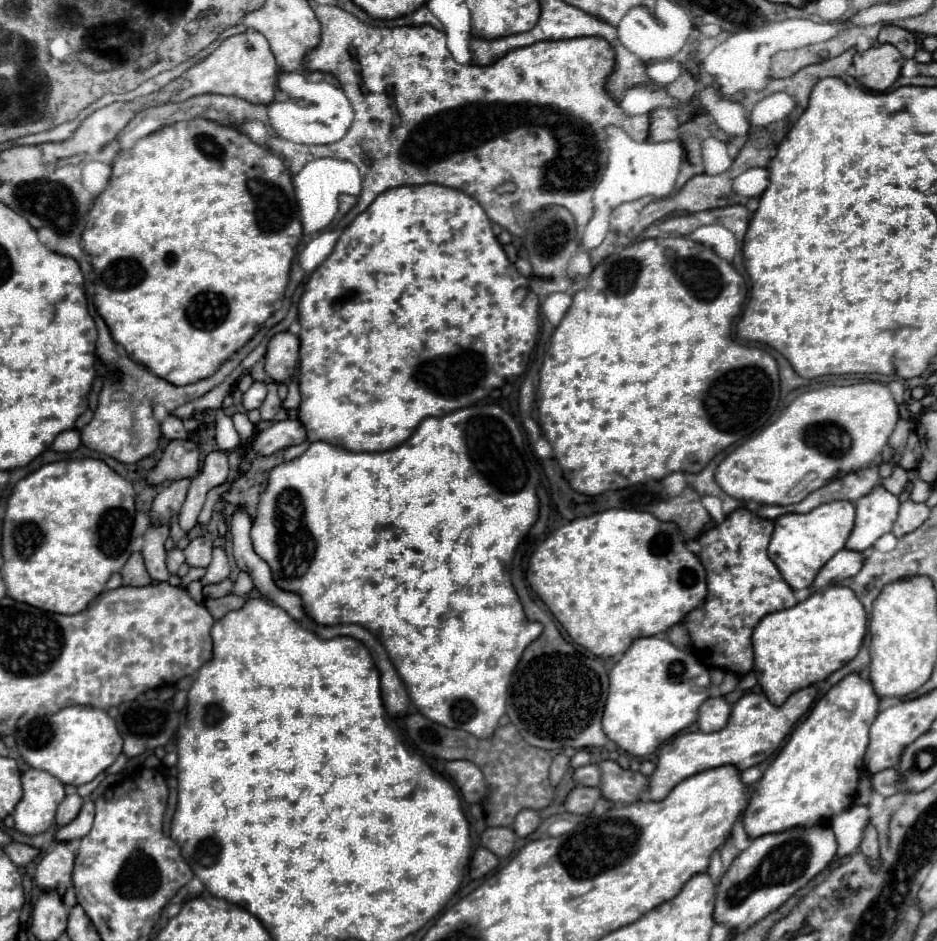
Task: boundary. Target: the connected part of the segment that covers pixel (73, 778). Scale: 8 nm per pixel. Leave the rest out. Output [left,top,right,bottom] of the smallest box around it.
[17,706,123,784]

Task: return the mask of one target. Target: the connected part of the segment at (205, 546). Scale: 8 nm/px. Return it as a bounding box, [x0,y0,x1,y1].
[183,538,213,568]

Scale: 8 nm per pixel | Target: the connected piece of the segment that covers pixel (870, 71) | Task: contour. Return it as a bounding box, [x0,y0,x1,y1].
[853,44,905,92]

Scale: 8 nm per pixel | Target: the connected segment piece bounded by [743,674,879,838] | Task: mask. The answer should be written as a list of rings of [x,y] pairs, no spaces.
[[[859,674],[845,676],[815,704],[749,796],[743,812],[743,828],[749,838],[777,834],[779,830],[791,830],[791,826],[829,824],[853,804],[863,774],[869,726],[879,712],[877,706],[877,694]]]

